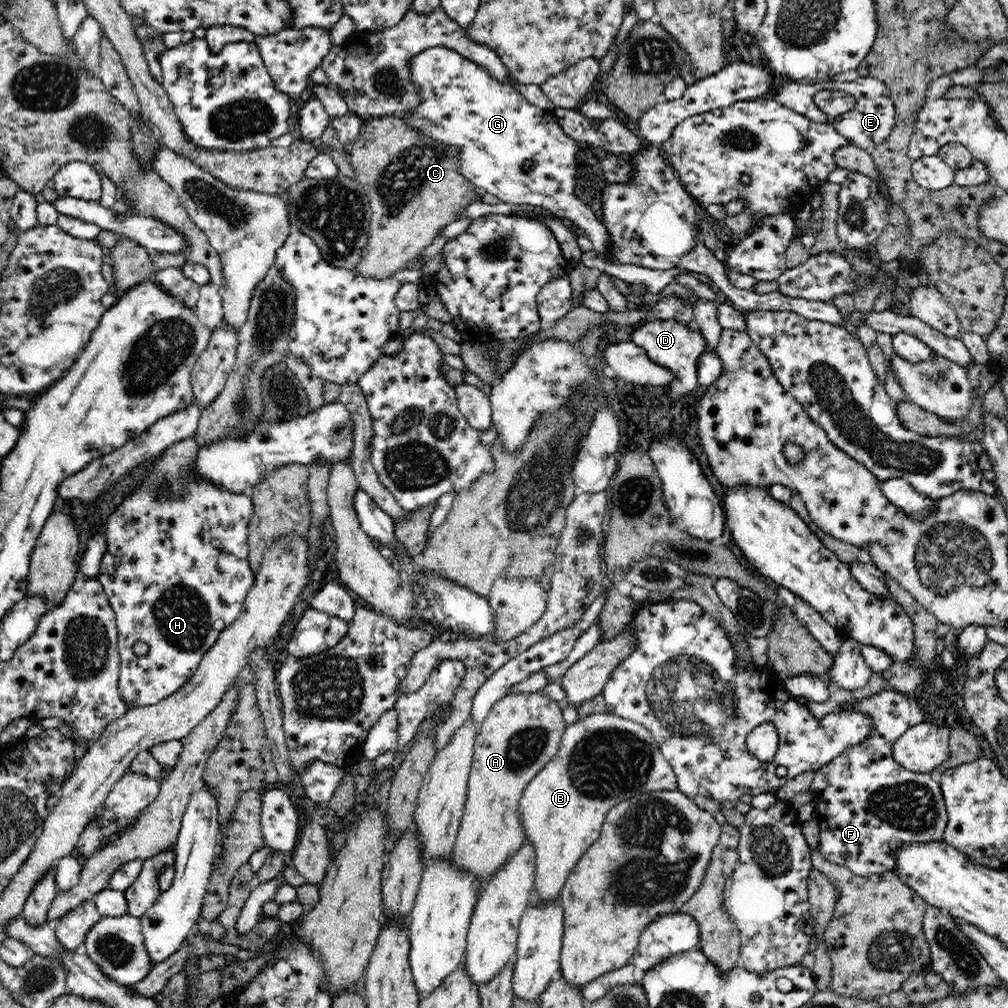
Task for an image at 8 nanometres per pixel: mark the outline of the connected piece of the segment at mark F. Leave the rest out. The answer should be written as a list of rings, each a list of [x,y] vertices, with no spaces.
[[[882,691],[872,698],[854,701],[853,709],[862,711],[872,719],[868,736],[848,748],[816,770],[811,783],[815,813],[814,832],[818,838],[818,849],[827,861],[849,868],[858,876],[892,871],[895,868],[895,852],[902,843],[944,841],[944,829],[948,815],[943,792],[937,777],[930,773],[920,774],[908,771],[895,761],[892,747],[911,726],[924,722],[926,715],[914,698],[896,691]]]

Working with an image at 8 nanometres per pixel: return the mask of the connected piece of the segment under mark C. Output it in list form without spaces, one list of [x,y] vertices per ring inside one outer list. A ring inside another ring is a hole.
[[[388,115],[381,118],[367,119],[360,136],[357,137],[354,143],[348,148],[348,157],[350,164],[355,172],[355,178],[364,187],[366,193],[368,193],[369,203],[371,206],[371,227],[369,230],[370,236],[368,237],[367,249],[363,254],[362,260],[355,266],[355,272],[358,272],[366,277],[388,277],[393,276],[395,273],[399,274],[399,271],[404,268],[404,264],[408,260],[412,260],[413,257],[420,256],[426,246],[432,244],[432,240],[439,236],[440,230],[442,230],[450,222],[457,220],[457,214],[463,211],[463,208],[473,202],[475,194],[483,192],[482,189],[474,186],[462,172],[459,171],[460,165],[460,149],[455,145],[448,145],[440,143],[439,140],[432,140],[430,136],[424,136],[422,132],[416,132],[414,128],[406,124],[398,116]]]

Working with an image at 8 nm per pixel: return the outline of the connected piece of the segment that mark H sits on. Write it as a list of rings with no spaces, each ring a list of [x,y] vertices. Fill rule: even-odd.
[[[194,438],[184,439],[184,442],[175,442],[168,447],[166,454],[158,459],[152,466],[150,474],[146,474],[142,486],[136,490],[136,494],[128,496],[108,518],[106,527],[106,554],[102,556],[97,579],[103,584],[105,595],[115,612],[115,622],[118,630],[118,653],[120,653],[120,672],[118,674],[118,689],[120,695],[131,707],[151,707],[158,704],[167,696],[174,695],[186,684],[190,677],[198,670],[204,654],[217,644],[220,634],[229,625],[232,625],[244,608],[245,597],[255,578],[255,573],[249,564],[249,546],[247,533],[250,520],[253,516],[253,501],[242,494],[230,493],[222,489],[218,484],[212,484],[211,480],[204,480],[203,476],[197,476],[193,470],[194,461],[197,459],[200,445]],[[143,641],[148,645],[146,655],[138,656],[132,651],[134,643]]]

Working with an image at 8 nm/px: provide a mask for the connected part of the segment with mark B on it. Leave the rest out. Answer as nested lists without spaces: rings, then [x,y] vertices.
[[[606,712],[590,714],[584,720],[578,719],[566,726],[556,756],[528,782],[519,800],[519,816],[525,838],[535,846],[535,894],[532,897],[541,904],[560,899],[568,874],[600,836],[606,815],[613,806],[643,792],[676,791],[677,788],[677,777],[671,764],[644,725]]]

